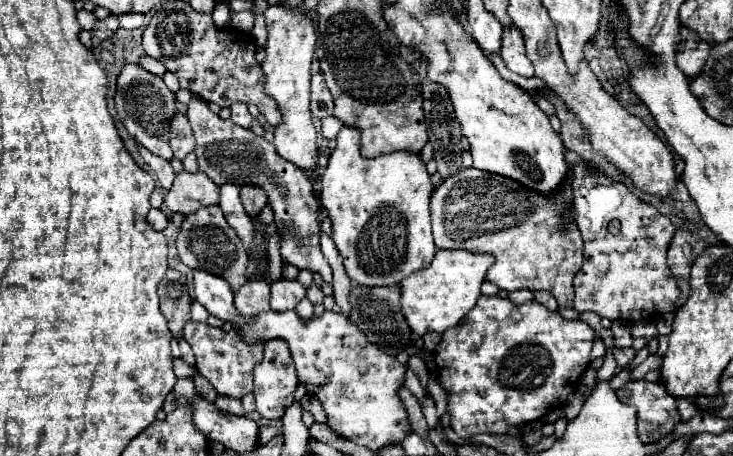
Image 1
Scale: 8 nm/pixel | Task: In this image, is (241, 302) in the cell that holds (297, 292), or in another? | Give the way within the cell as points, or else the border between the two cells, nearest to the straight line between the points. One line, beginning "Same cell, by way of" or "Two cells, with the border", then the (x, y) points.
Two cells, with the border (270, 282), (269, 285), (271, 288), (271, 294), (269, 303), (271, 309)

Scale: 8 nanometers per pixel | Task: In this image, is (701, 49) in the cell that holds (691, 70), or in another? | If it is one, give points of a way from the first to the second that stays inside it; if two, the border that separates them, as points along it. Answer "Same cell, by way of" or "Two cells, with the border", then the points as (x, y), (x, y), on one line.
Same cell, by way of (693, 58)

